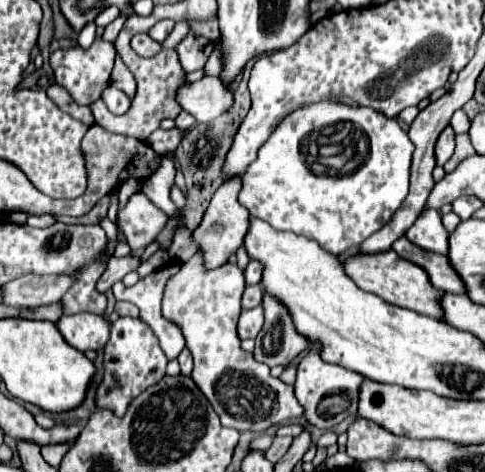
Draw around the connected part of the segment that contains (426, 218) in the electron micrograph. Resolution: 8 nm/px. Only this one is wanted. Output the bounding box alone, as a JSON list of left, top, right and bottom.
[406,209,448,255]

